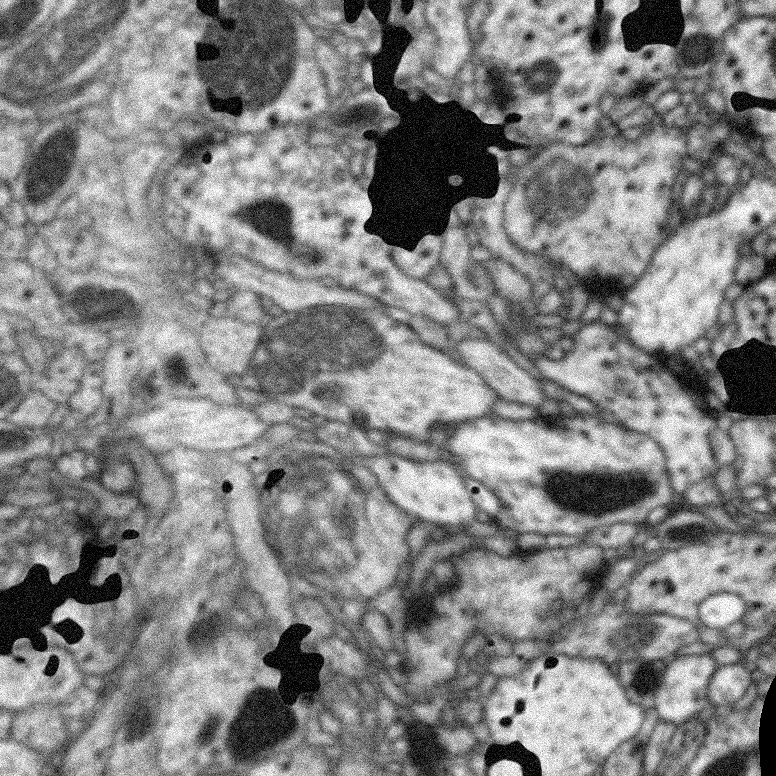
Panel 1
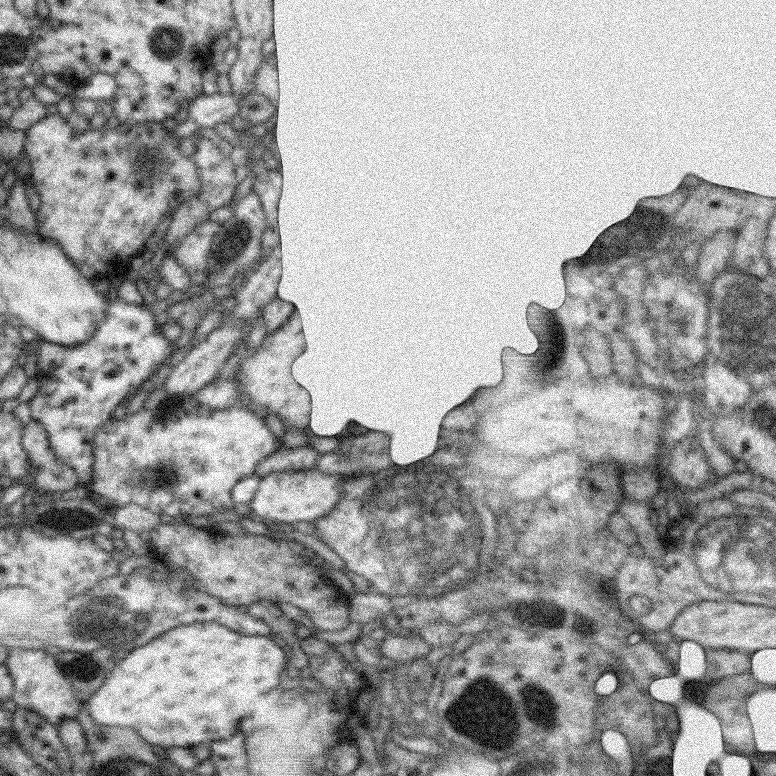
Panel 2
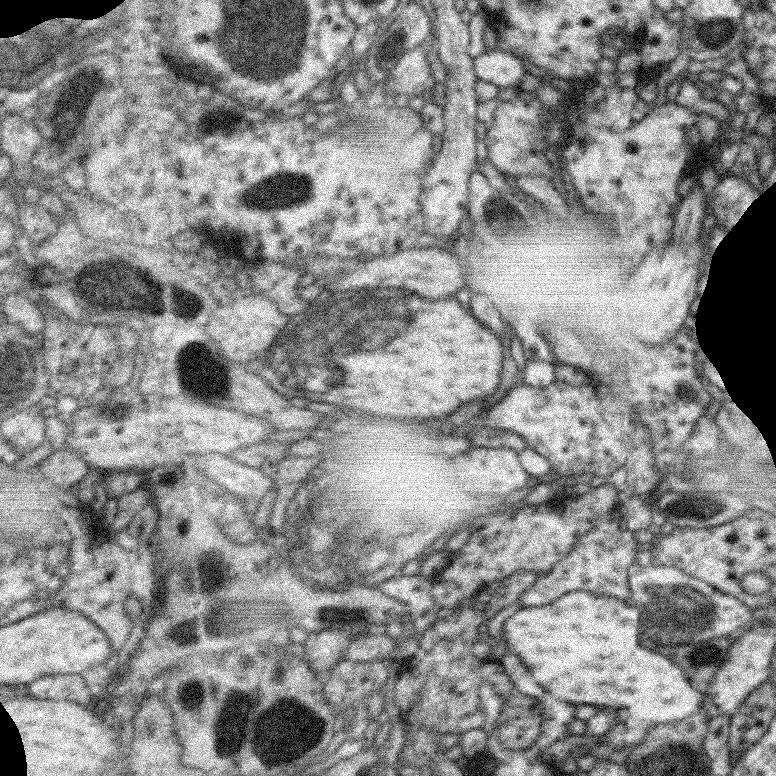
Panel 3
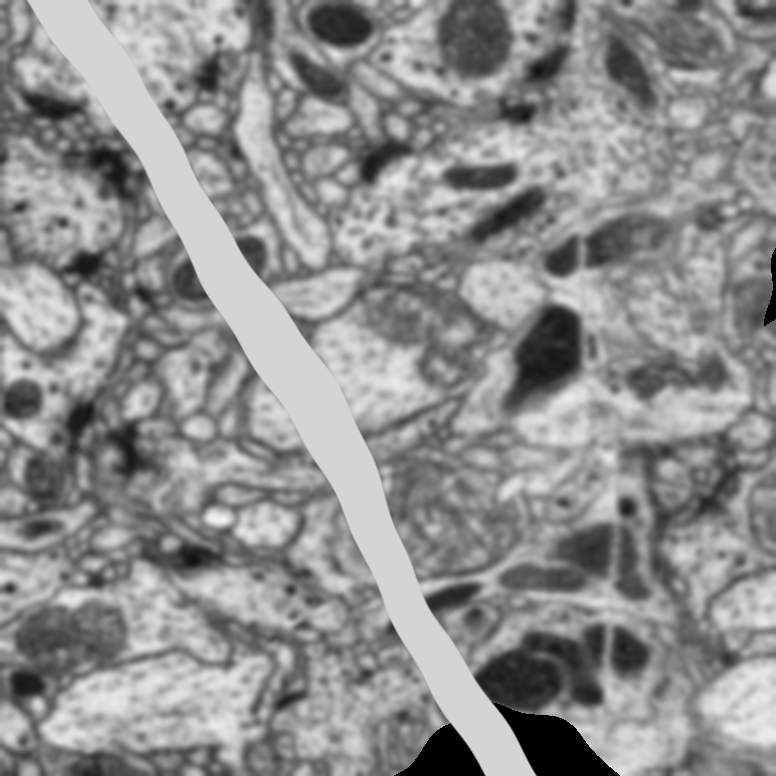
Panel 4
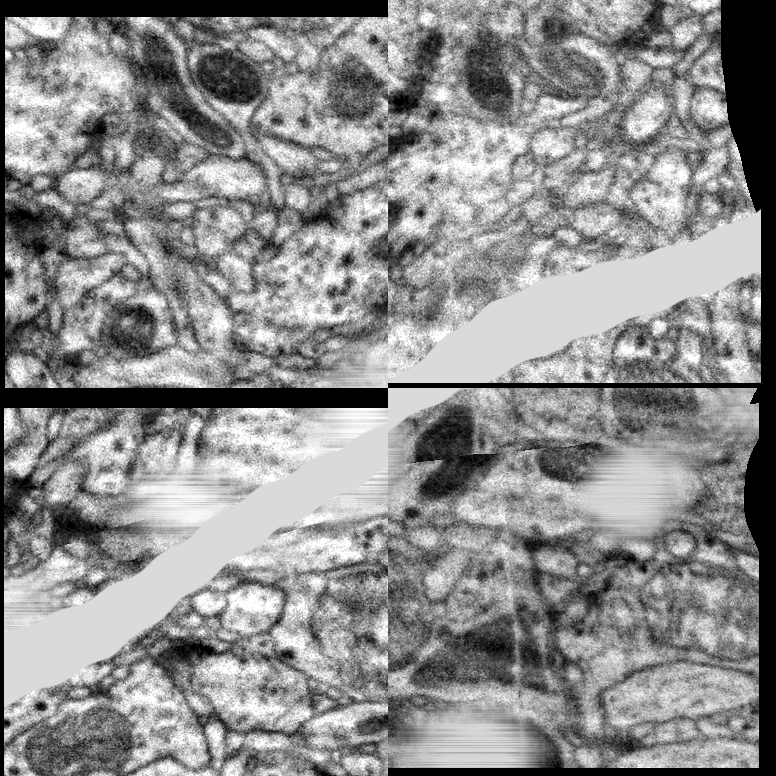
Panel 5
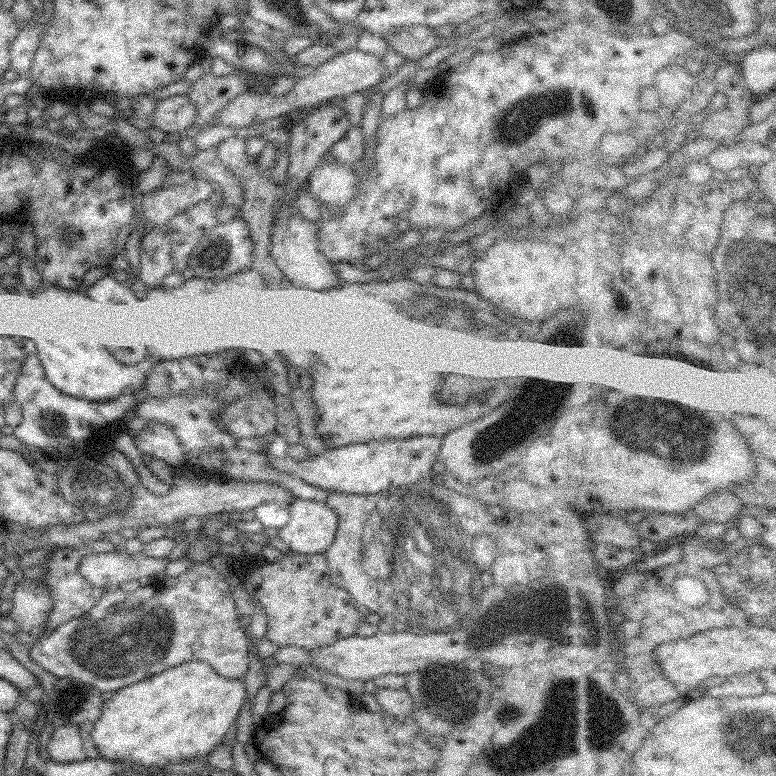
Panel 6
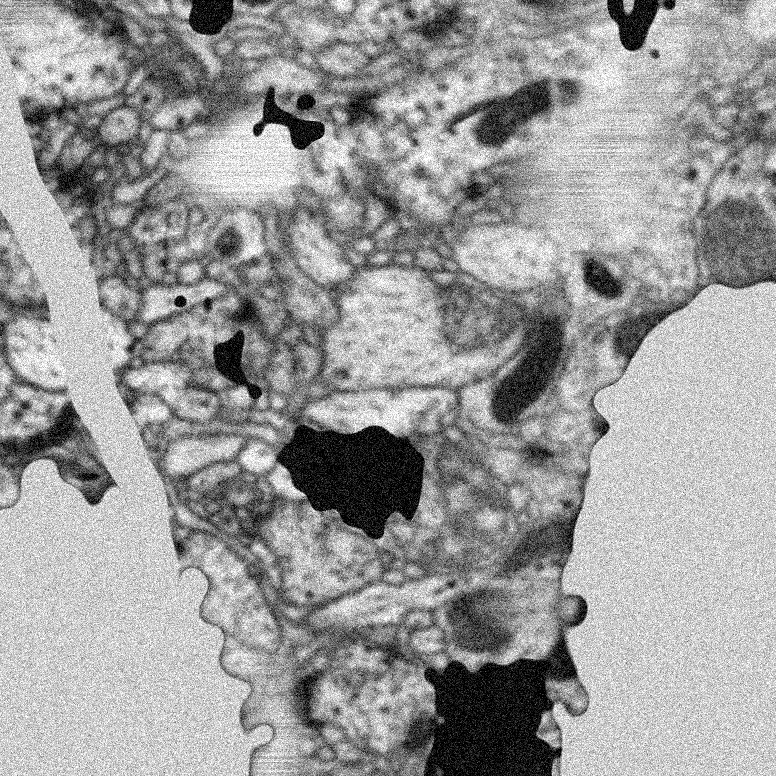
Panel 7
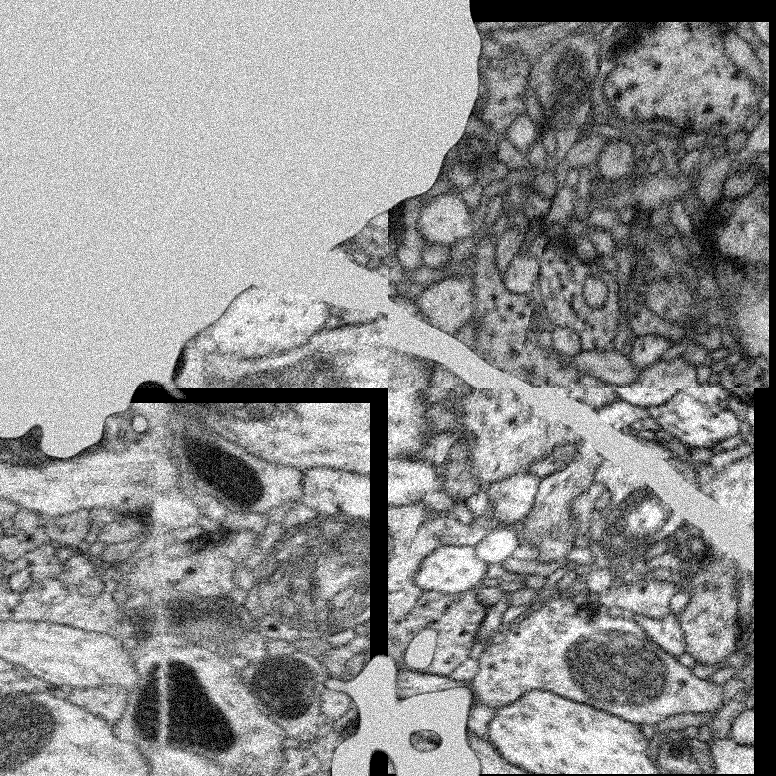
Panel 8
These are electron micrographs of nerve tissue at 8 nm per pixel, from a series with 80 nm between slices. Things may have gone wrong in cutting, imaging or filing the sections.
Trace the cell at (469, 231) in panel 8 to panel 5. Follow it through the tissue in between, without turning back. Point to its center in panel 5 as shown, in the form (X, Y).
(238, 271)

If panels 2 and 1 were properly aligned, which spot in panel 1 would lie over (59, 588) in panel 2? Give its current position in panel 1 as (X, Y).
(683, 598)

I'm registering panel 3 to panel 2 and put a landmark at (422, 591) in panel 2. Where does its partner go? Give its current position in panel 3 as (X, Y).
(349, 582)

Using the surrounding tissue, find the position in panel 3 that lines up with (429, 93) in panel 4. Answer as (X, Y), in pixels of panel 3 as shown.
(313, 78)

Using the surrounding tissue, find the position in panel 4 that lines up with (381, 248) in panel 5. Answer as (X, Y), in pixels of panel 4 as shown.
(489, 180)

